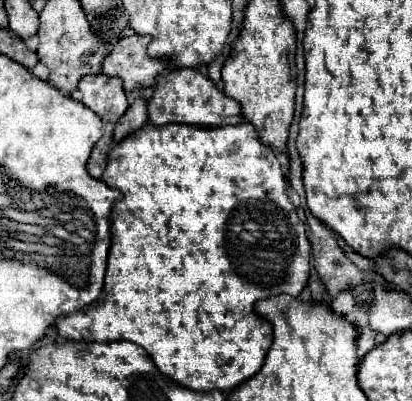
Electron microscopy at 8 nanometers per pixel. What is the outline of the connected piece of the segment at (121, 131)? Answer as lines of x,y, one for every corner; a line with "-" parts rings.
135,99
135,103
125,111
125,115
115,125
115,143
121,143
125,137
147,125
147,101

